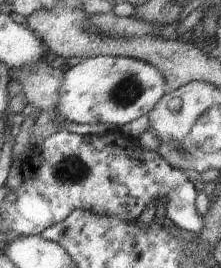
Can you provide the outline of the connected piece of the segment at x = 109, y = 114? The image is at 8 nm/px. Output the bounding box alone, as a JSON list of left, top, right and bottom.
[56,56,168,129]

